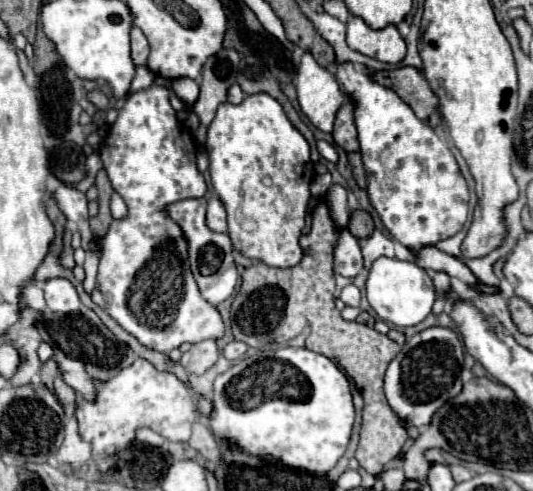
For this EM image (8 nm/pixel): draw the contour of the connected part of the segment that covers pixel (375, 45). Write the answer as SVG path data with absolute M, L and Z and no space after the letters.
M353 16L347 24L347 44L379 62L397 64L405 56L405 40L393 24L373 30L359 16Z

